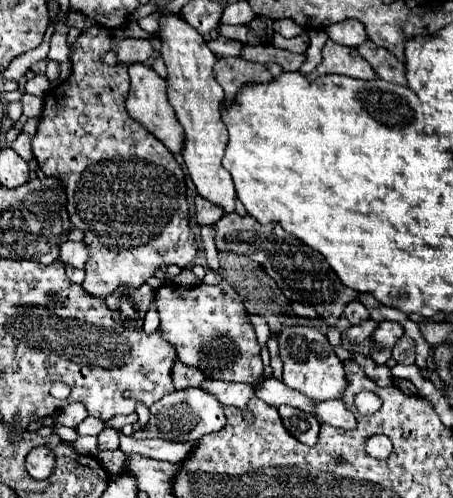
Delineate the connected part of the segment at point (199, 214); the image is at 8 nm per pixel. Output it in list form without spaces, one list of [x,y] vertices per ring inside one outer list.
[[[196,197],[196,219],[200,225],[214,225],[224,215],[224,209],[218,205],[212,205],[204,197]]]

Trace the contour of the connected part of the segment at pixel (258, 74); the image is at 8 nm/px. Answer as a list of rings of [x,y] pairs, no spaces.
[[[220,57],[214,65],[214,79],[224,89],[224,105],[232,105],[238,91],[248,83],[270,83],[272,75],[266,65],[244,61],[242,57]]]

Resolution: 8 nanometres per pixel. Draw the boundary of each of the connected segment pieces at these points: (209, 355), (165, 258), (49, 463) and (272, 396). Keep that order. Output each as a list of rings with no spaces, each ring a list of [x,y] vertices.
[[[166,285],[156,291],[156,309],[160,313],[162,337],[178,351],[178,361],[202,369],[210,379],[236,381],[252,385],[264,377],[260,345],[248,319],[244,303],[232,285]]]
[[[94,25],[86,31],[80,33],[80,37],[72,43],[70,47],[70,61],[72,61],[72,75],[68,77],[68,81],[64,81],[64,85],[56,85],[52,87],[46,97],[44,97],[44,111],[40,115],[38,121],[38,131],[32,139],[32,151],[34,157],[38,161],[38,167],[44,171],[46,177],[58,177],[64,187],[66,187],[66,195],[68,195],[68,213],[70,213],[70,221],[74,227],[84,231],[84,239],[86,245],[90,247],[90,259],[84,267],[86,277],[82,283],[82,289],[86,293],[90,293],[92,297],[108,297],[112,295],[120,285],[128,285],[128,287],[140,287],[142,283],[146,283],[156,269],[160,269],[162,265],[180,265],[180,267],[188,267],[192,263],[192,259],[198,253],[198,247],[194,243],[194,233],[190,229],[190,215],[188,215],[188,201],[186,201],[186,181],[184,181],[184,171],[180,171],[180,165],[176,161],[170,161],[170,151],[164,147],[162,141],[158,141],[146,127],[142,127],[142,123],[138,123],[136,119],[132,119],[126,111],[126,97],[128,97],[128,89],[130,89],[130,79],[128,79],[128,71],[126,65],[106,65],[102,61],[104,53],[110,51],[110,31],[102,29],[102,25]]]
[[[36,447],[26,457],[26,471],[34,479],[46,479],[54,469],[54,455],[48,447]]]
[[[268,377],[264,379],[258,387],[256,387],[256,397],[266,401],[268,405],[272,407],[280,407],[280,405],[290,405],[290,407],[296,407],[296,409],[302,409],[310,415],[314,415],[312,407],[314,407],[314,401],[290,387],[286,387],[282,381],[274,379],[274,377]]]

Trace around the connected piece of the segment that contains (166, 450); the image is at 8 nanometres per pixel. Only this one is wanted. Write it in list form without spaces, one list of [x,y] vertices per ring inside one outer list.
[[[120,435],[120,449],[124,453],[140,453],[152,459],[170,461],[170,463],[182,463],[186,457],[190,457],[196,443],[176,443],[176,441],[162,441],[162,439],[144,439],[136,441],[134,437]]]

